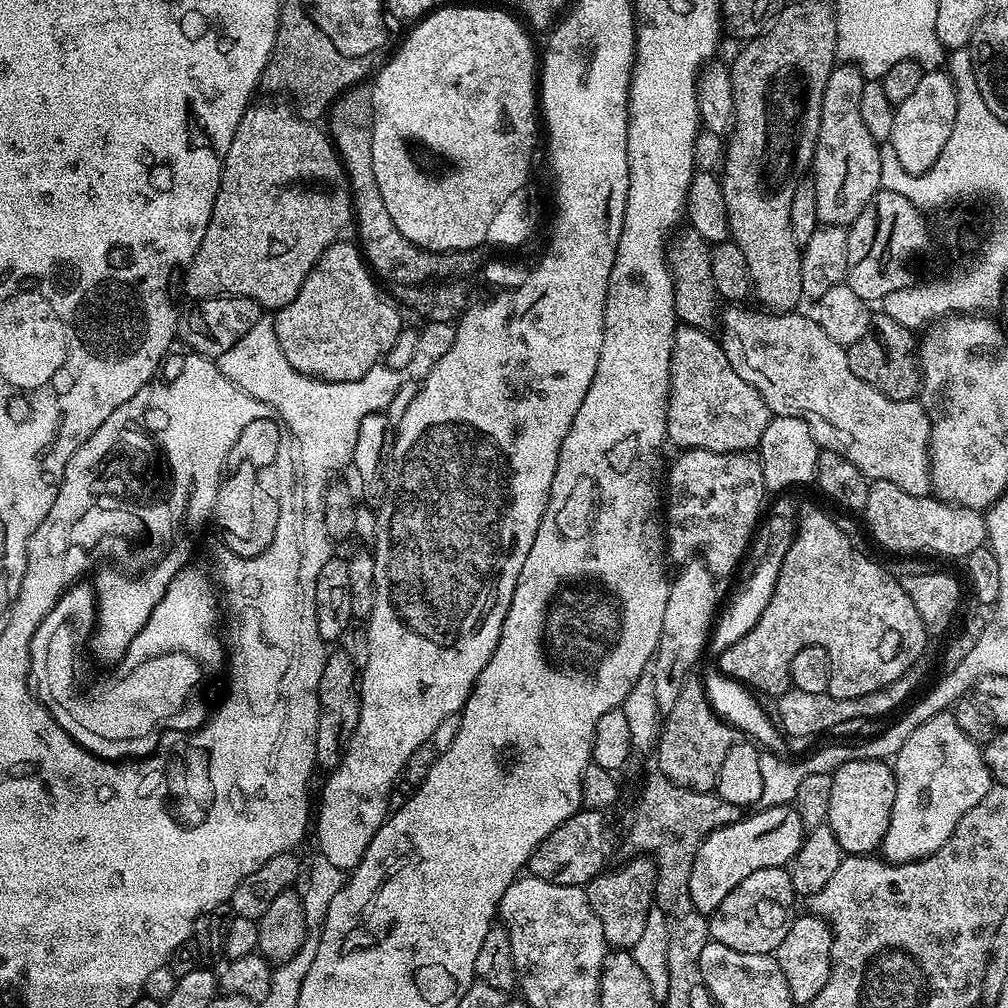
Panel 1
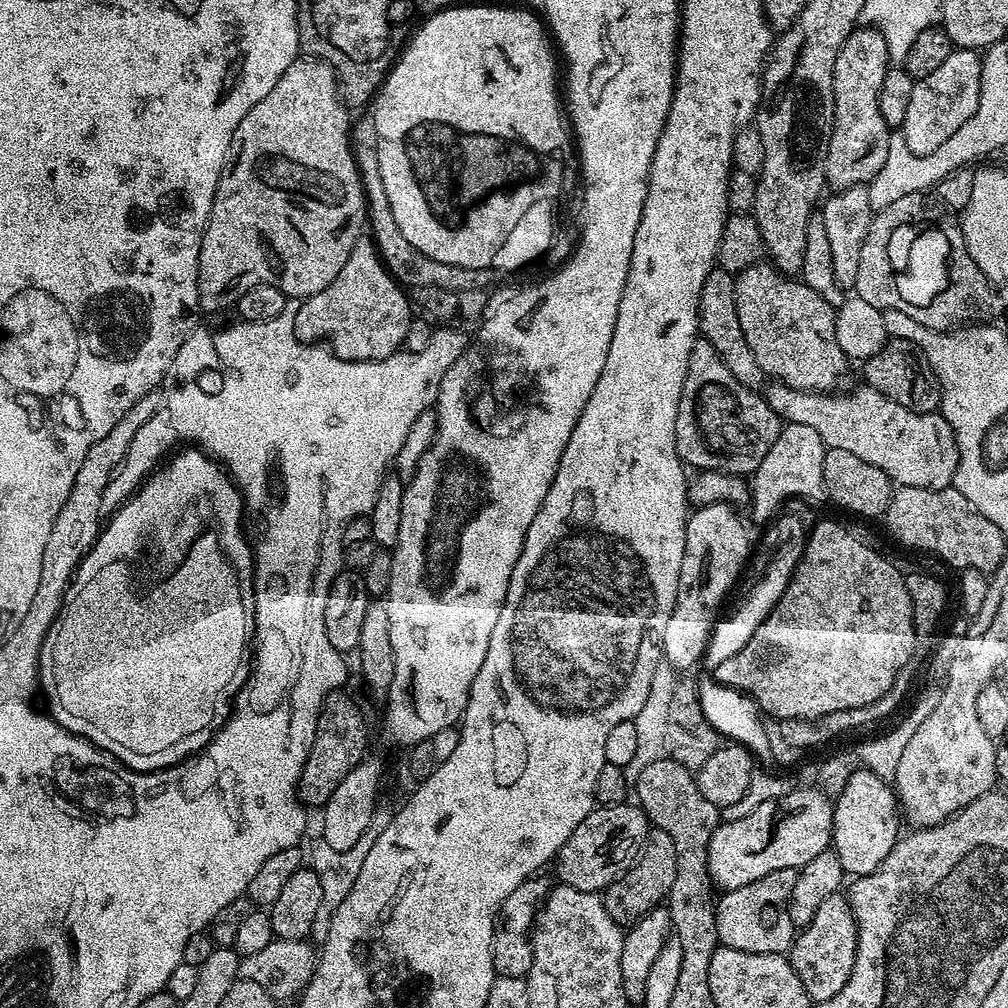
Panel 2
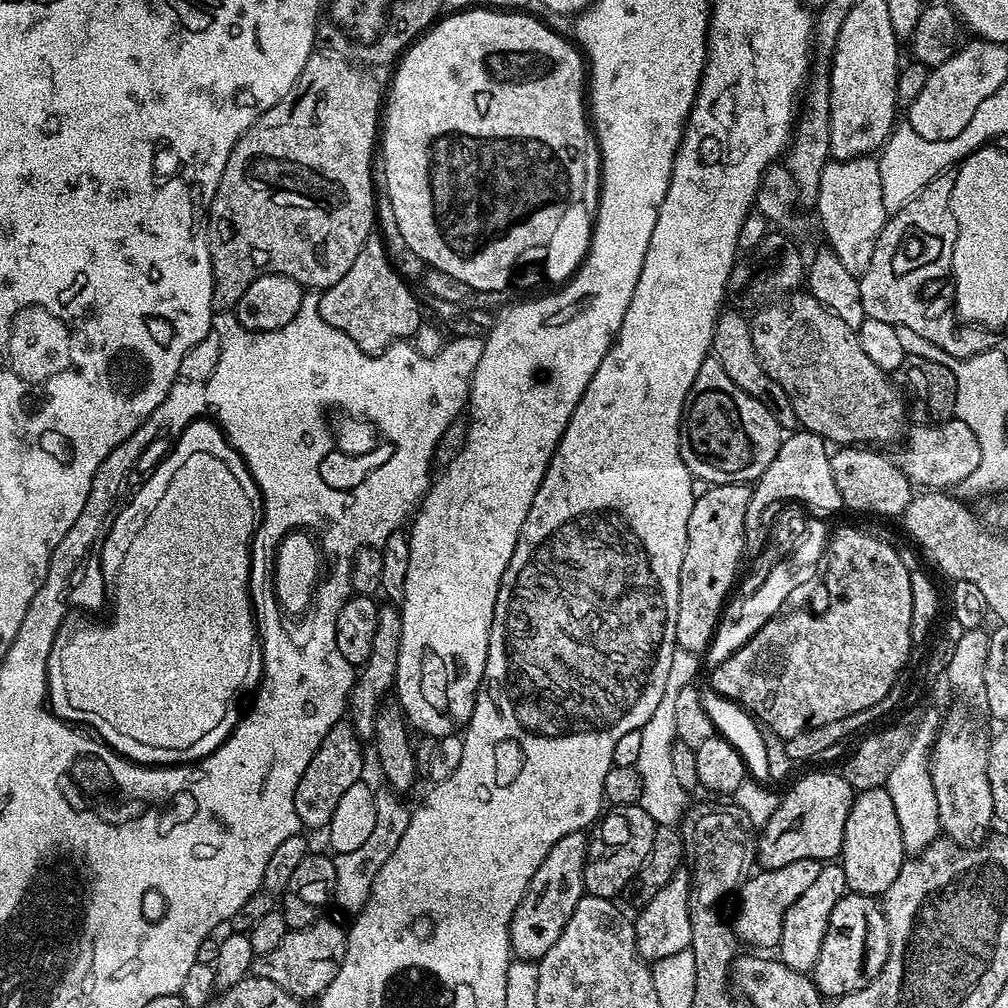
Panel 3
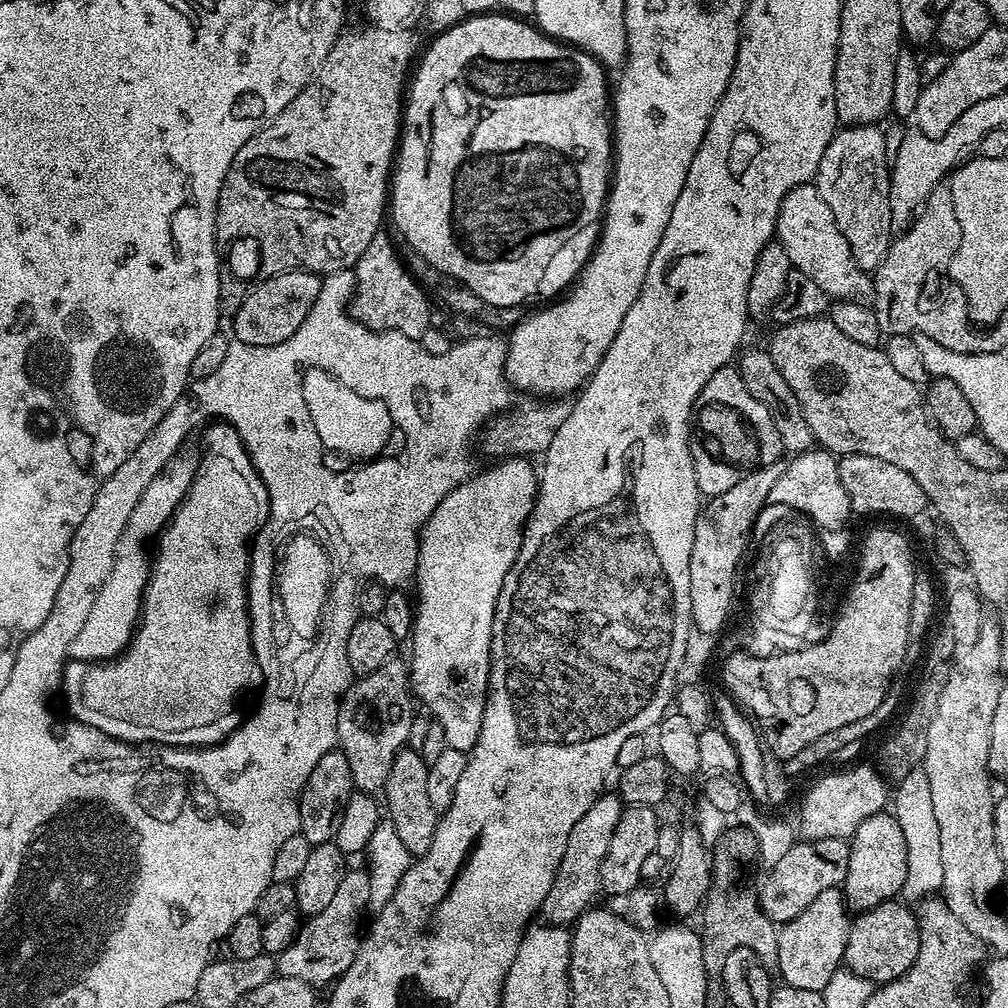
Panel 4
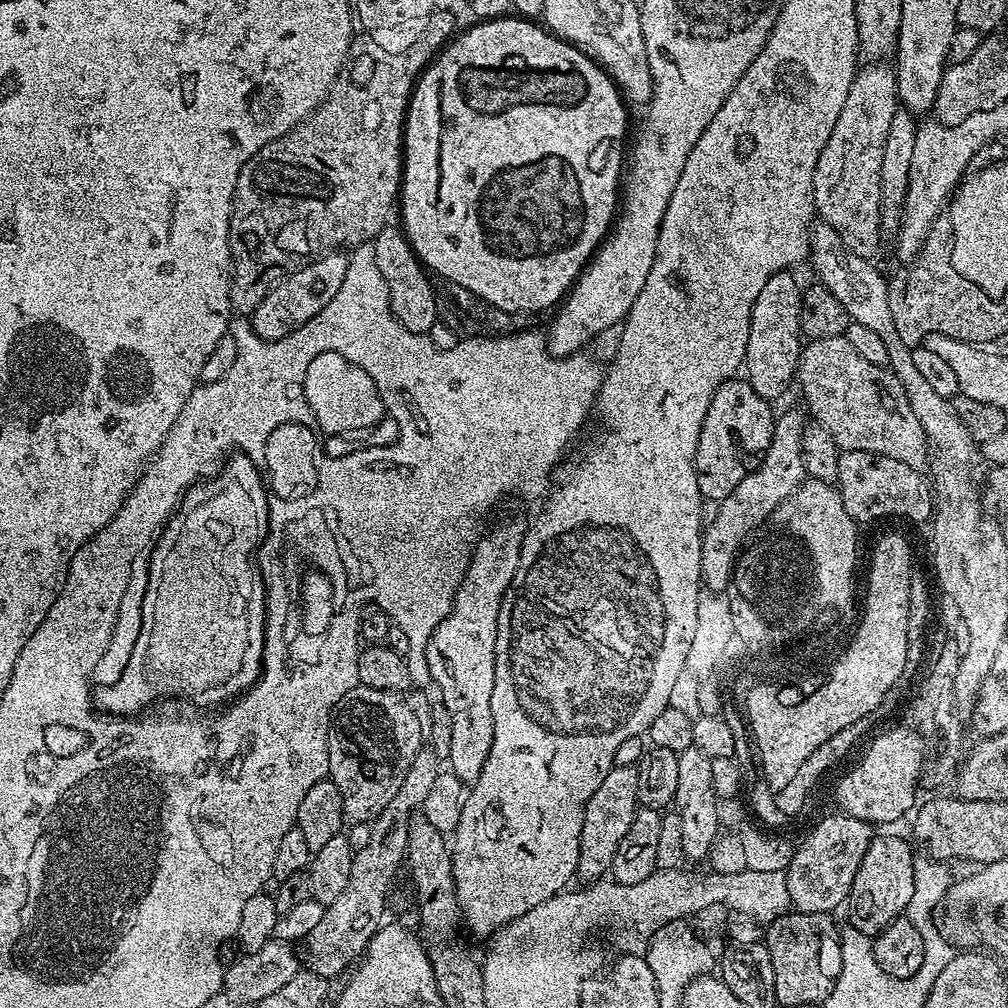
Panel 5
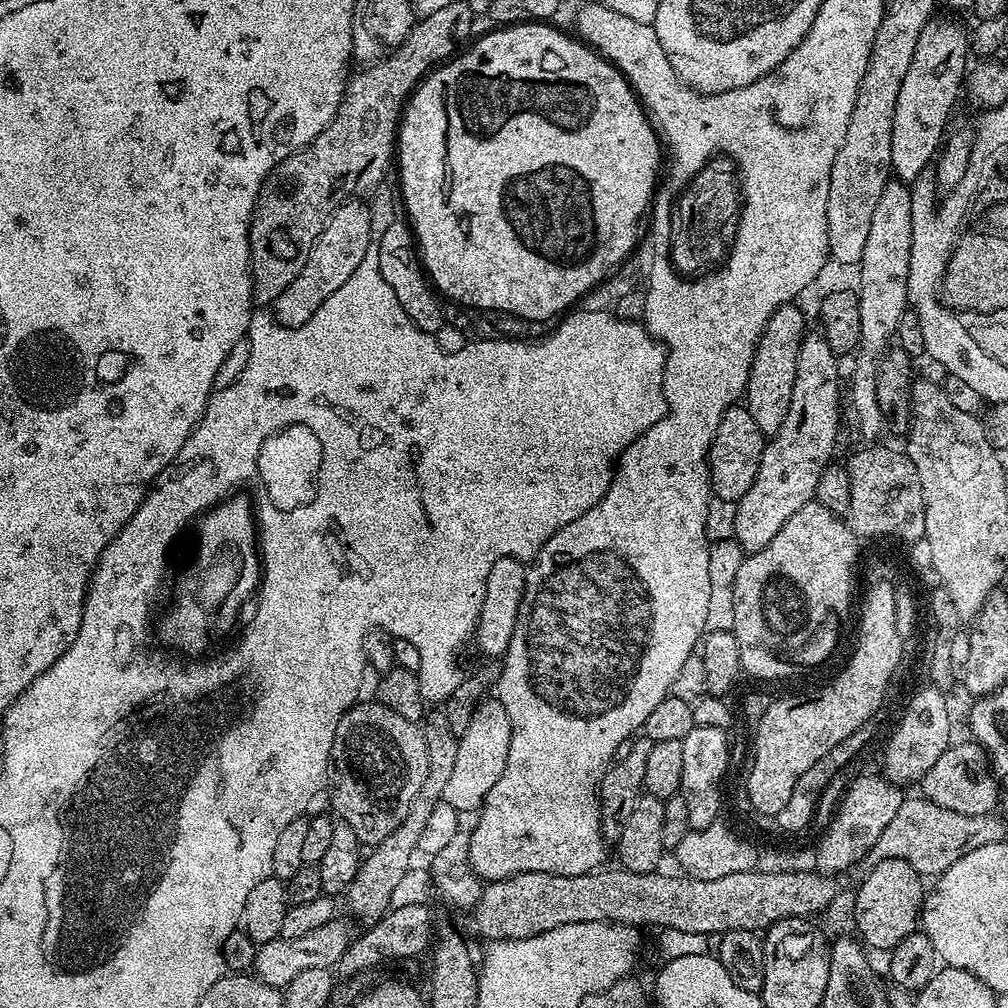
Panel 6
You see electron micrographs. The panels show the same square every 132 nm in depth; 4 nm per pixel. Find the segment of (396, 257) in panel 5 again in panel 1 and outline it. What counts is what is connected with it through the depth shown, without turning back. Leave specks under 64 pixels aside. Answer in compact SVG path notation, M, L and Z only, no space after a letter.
M341 238L330 245L302 284L302 290L298 290L298 298L275 313L277 342L282 346L282 354L286 354L286 362L303 375L330 383L361 379L372 367L379 365L387 357L390 346L394 346L394 338L398 338L402 327L399 308L389 297L388 300L384 297L379 286L363 252L353 241L351 244L347 238Z

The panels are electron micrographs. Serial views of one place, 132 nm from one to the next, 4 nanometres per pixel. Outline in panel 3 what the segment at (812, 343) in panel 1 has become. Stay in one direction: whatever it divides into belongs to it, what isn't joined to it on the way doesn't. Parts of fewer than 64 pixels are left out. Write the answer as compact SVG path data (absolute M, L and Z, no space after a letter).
M953 418L944 424L921 422L917 428L911 428L907 429L904 449L895 453L894 459L913 485L924 490L952 490L955 484L956 487L963 485L964 480L978 470L982 449L978 447L978 438L974 438L974 430L970 430L966 422Z

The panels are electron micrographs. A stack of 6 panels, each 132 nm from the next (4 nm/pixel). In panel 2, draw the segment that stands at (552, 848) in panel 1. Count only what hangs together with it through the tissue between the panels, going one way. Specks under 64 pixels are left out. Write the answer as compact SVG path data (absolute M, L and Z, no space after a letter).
M635 803L606 804L593 808L589 816L578 822L574 834L566 838L566 842L554 857L554 869L556 868L557 874L560 875L559 883L574 886L574 890L603 893L604 889L610 886L610 882L617 880L624 871L635 864L637 856L644 848L644 843L648 840L649 831L648 815Z

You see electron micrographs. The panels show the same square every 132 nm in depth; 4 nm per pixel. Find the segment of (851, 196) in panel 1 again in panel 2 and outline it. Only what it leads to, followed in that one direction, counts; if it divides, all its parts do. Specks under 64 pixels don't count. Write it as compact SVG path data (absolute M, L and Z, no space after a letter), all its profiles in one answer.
M871 26L853 28L834 58L834 122L824 163L825 181L833 189L867 185L886 162L890 130L878 114L878 93L889 67L886 42Z

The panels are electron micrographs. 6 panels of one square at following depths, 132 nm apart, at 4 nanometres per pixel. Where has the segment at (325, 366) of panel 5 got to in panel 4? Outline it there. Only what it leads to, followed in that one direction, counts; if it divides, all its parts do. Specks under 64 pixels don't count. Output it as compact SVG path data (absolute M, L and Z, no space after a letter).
M308 368L303 376L303 401L310 413L312 428L318 431L325 449L339 451L347 457L367 461L379 457L395 424L384 400L368 399L353 386L342 383L328 371Z

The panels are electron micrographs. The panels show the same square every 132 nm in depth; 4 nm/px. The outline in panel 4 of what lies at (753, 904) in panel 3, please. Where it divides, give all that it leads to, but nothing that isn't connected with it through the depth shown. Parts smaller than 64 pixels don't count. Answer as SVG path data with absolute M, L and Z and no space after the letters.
M838 838L821 840L801 839L774 867L767 869L764 881L760 884L760 909L778 926L798 918L822 890L840 888L850 866L849 841Z

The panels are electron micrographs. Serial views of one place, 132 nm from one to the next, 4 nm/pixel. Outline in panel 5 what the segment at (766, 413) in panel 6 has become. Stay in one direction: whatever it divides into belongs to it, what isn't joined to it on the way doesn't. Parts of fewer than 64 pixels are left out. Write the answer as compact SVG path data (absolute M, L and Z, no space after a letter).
M791 271L774 274L774 278L762 286L750 314L750 338L746 338L742 372L754 394L769 402L776 402L791 384L793 387L802 351L800 319L804 292L802 284L800 288L792 275Z

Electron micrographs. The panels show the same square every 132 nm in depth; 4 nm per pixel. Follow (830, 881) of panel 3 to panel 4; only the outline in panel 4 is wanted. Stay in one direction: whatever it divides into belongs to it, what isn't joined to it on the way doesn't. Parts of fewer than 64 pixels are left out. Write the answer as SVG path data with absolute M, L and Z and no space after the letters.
M840 888L822 890L798 918L786 922L778 931L778 962L775 971L785 985L798 990L823 992L826 982L841 971L848 937L850 909Z

